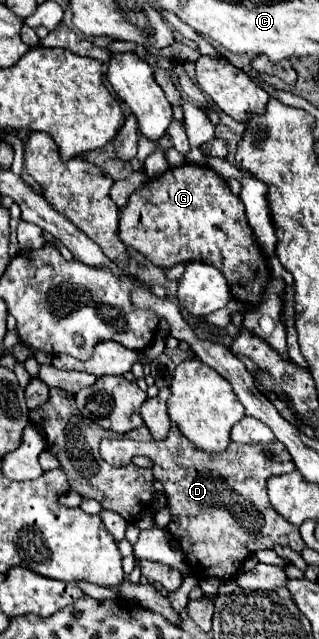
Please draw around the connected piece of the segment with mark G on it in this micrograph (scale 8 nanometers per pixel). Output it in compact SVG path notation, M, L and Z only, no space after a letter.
M184 162L142 184L122 208L118 232L126 246L132 246L160 268L194 260L218 268L228 282L232 298L248 308L256 308L262 302L264 290L272 280L268 260L246 220L240 196L232 194L226 180L208 166Z

